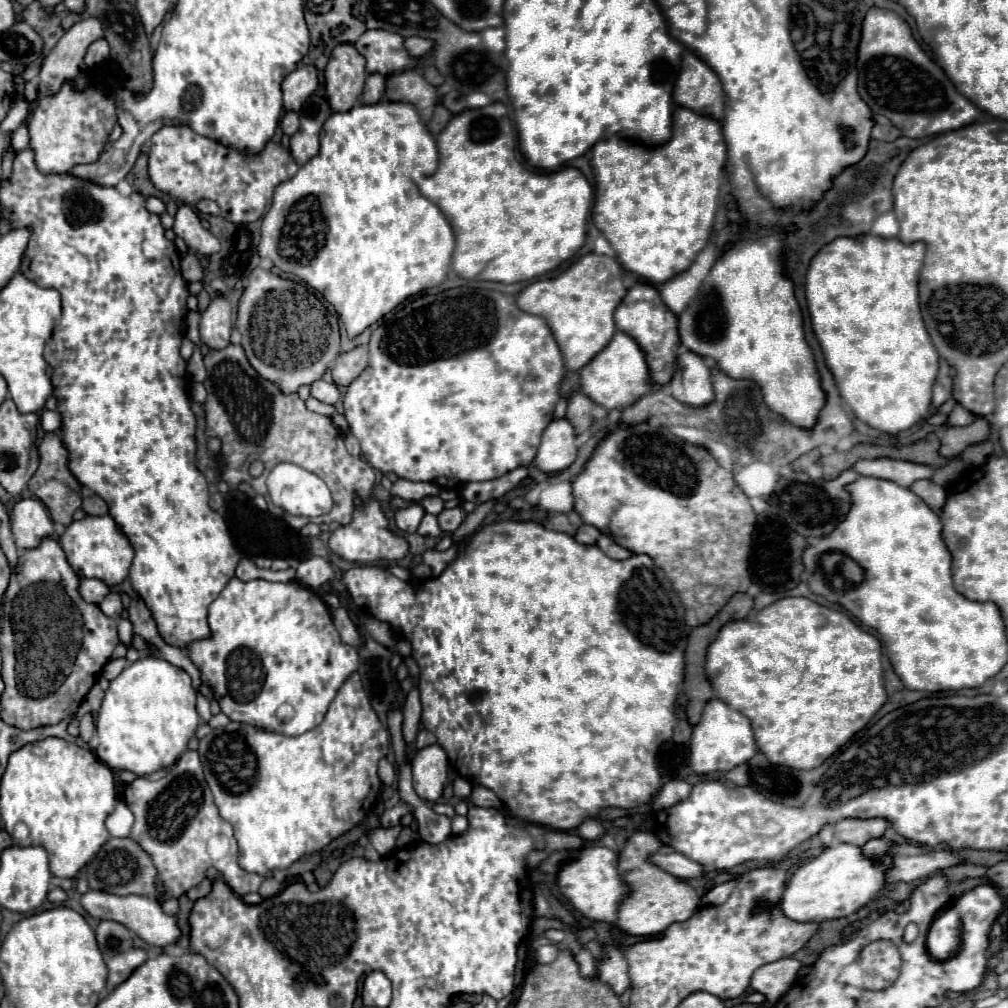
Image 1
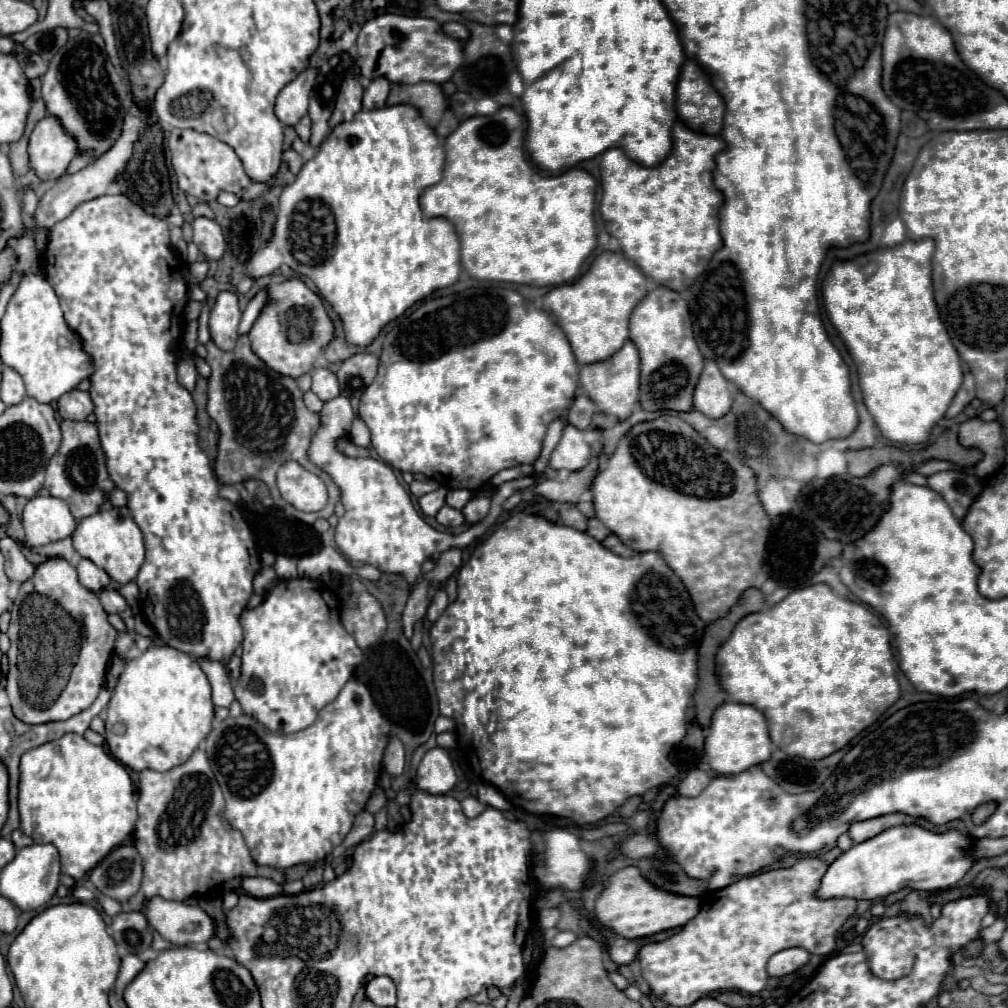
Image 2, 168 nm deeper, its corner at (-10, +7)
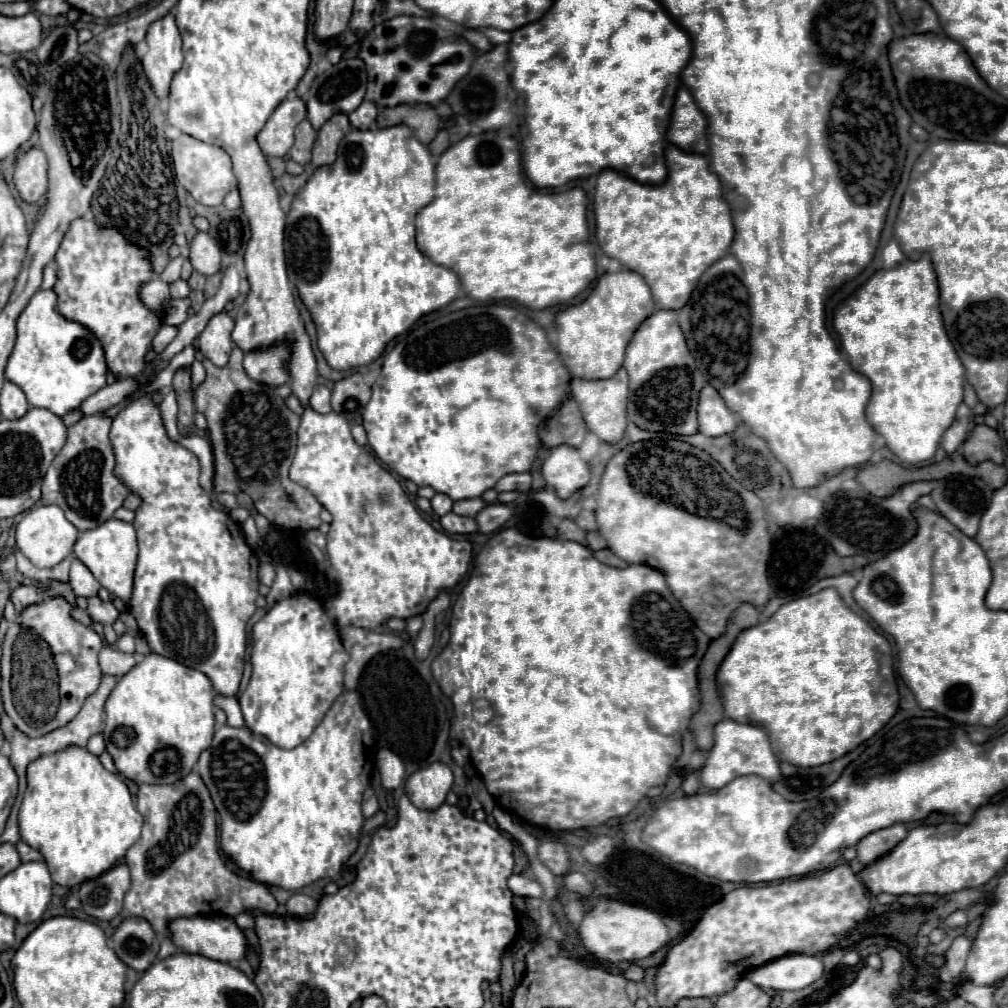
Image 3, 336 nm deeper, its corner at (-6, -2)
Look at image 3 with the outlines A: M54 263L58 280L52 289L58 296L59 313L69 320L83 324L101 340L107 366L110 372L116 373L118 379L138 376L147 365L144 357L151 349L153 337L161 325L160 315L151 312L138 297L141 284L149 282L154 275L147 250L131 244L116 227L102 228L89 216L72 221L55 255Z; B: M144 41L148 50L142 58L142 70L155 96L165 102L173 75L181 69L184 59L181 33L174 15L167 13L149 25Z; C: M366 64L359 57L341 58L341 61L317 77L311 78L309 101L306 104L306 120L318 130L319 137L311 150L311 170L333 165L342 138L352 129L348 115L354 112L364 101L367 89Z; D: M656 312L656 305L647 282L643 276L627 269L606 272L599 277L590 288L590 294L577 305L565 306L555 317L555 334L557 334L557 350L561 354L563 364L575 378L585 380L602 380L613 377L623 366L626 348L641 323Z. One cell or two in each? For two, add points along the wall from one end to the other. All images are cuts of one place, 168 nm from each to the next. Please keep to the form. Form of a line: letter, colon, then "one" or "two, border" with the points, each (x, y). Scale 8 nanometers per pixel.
A: one
B: one
C: two, border (347, 115), (342, 112), (334, 114), (319, 131)
D: one

